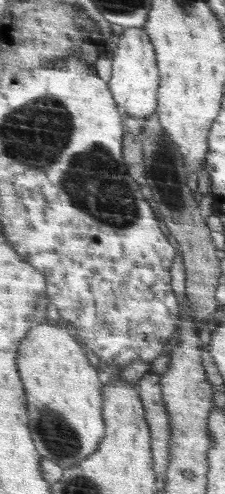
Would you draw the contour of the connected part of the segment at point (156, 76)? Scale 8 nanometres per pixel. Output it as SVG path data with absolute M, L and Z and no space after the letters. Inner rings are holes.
M125 28L114 51L113 72L109 81L122 110L139 122L156 114L161 80L157 50L150 33L144 28Z

